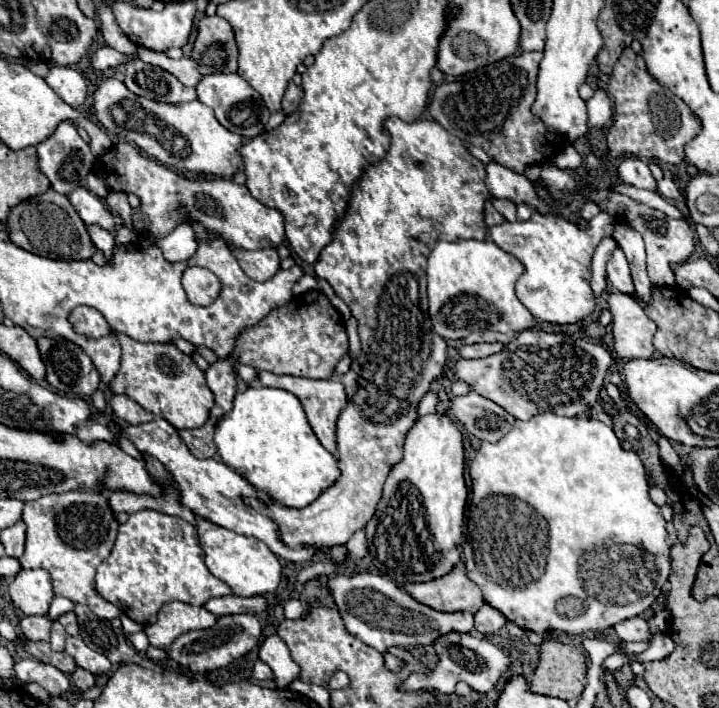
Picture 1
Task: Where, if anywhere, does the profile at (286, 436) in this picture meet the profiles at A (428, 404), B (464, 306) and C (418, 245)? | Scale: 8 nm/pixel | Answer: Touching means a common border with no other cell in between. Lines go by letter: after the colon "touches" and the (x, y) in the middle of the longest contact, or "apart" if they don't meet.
A: apart
B: apart
C: touches (322, 493)

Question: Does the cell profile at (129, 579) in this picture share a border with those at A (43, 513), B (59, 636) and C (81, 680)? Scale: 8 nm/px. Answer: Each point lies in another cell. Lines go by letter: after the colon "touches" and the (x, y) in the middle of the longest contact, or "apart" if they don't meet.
A: touches (95, 576)
B: apart
C: apart

